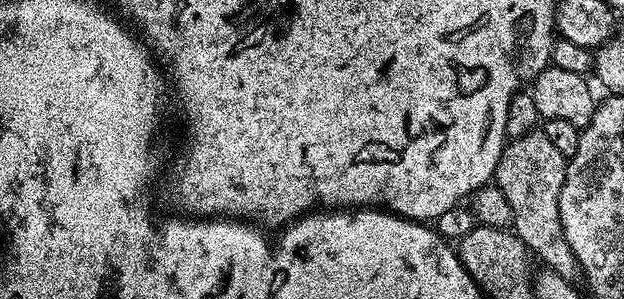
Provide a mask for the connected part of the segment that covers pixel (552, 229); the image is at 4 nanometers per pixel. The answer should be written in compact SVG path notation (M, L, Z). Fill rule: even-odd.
M540 130L515 136L507 143L500 154L500 160L494 171L493 183L503 191L512 208L512 231L526 246L531 257L543 260L551 272L560 274L560 278L574 282L579 279L580 269L568 238L560 226L560 186L564 186L567 157L548 142Z

